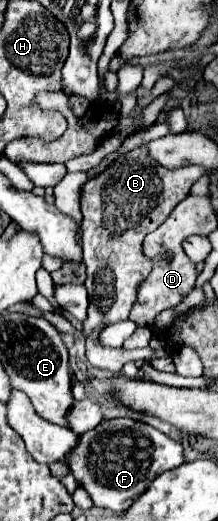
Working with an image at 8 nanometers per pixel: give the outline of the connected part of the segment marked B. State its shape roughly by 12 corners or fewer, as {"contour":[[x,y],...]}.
{"contour":[[140,146],[82,190],[82,332],[126,320],[146,234],[202,178]]}

